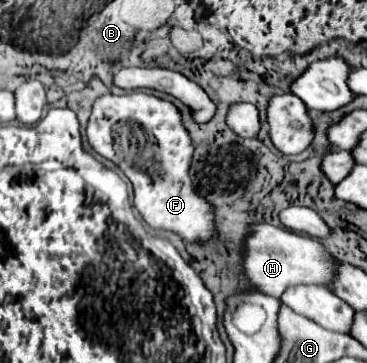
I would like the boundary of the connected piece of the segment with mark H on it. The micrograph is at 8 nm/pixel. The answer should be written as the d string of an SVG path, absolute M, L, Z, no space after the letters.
M257 223L247 239L245 271L251 285L265 295L281 297L281 293L293 285L329 285L337 277L337 267L339 261L323 247L321 241L273 227L269 223Z

